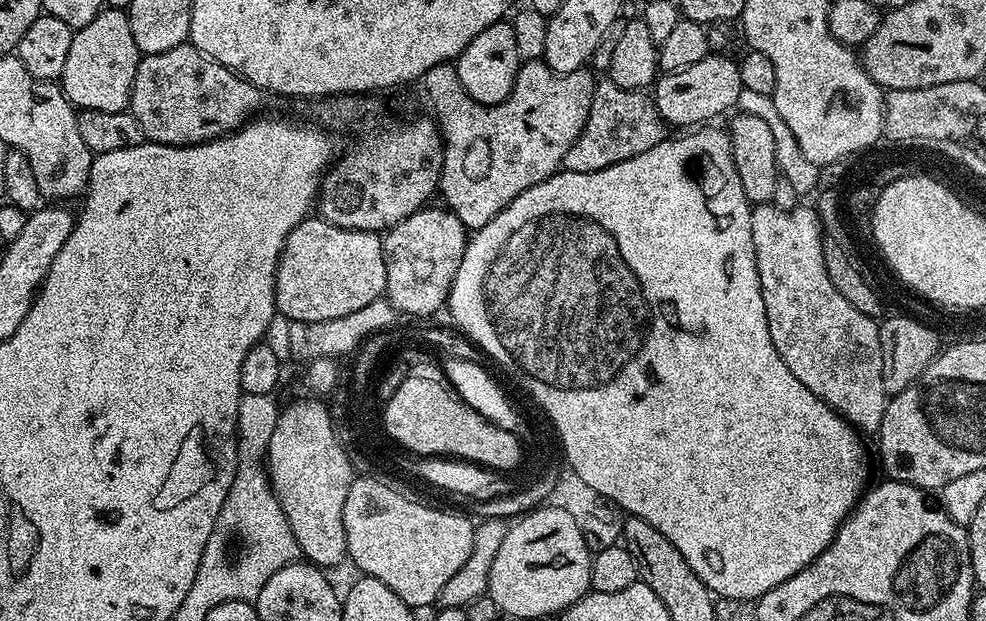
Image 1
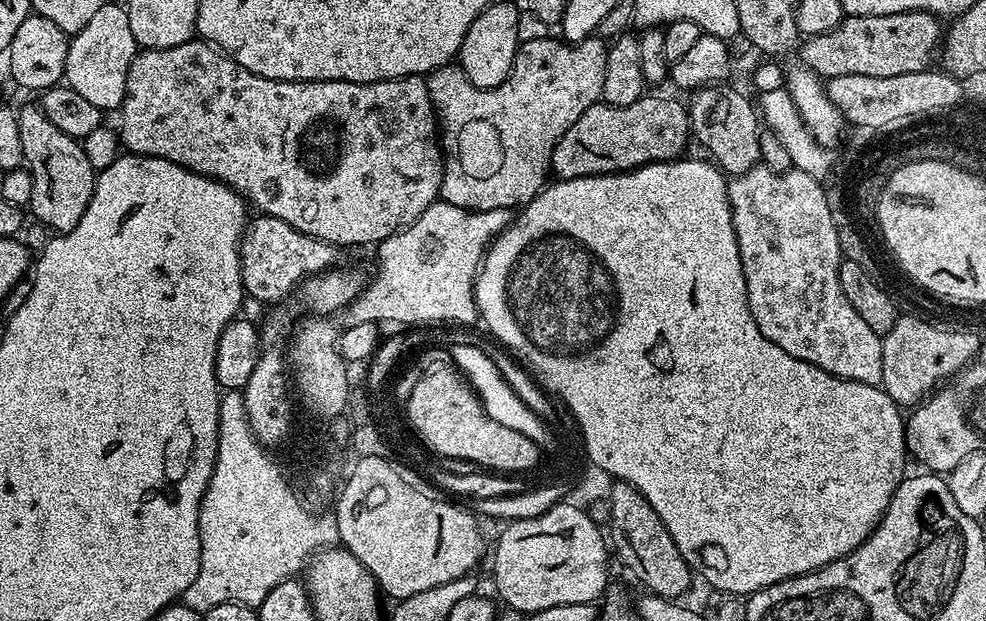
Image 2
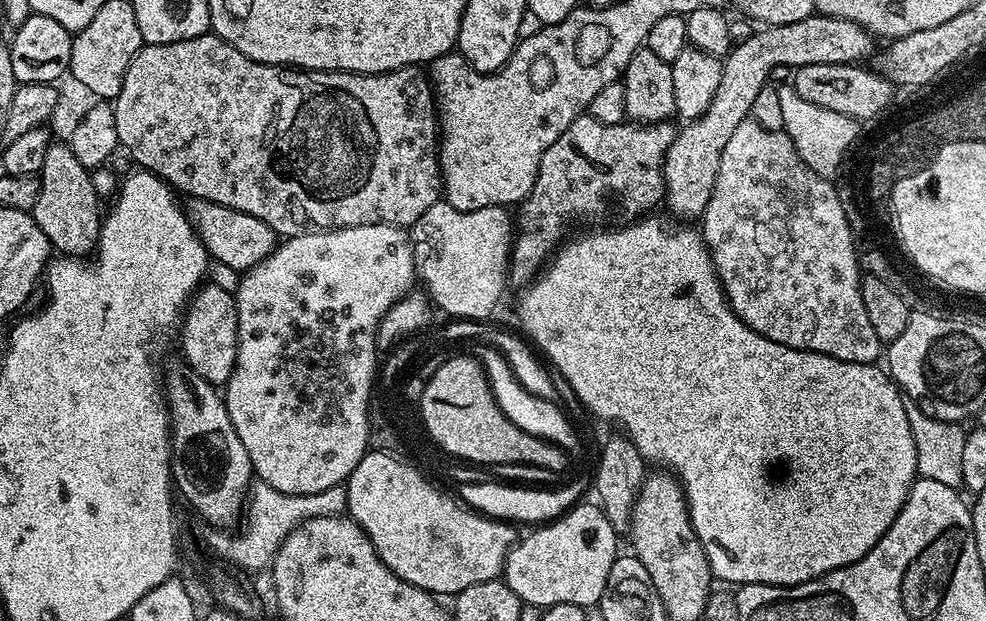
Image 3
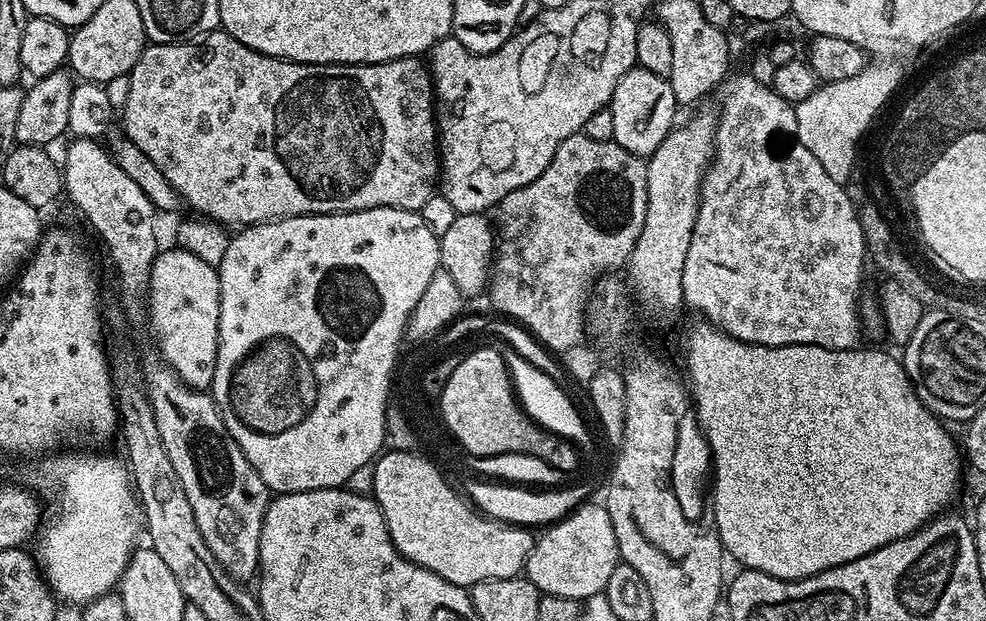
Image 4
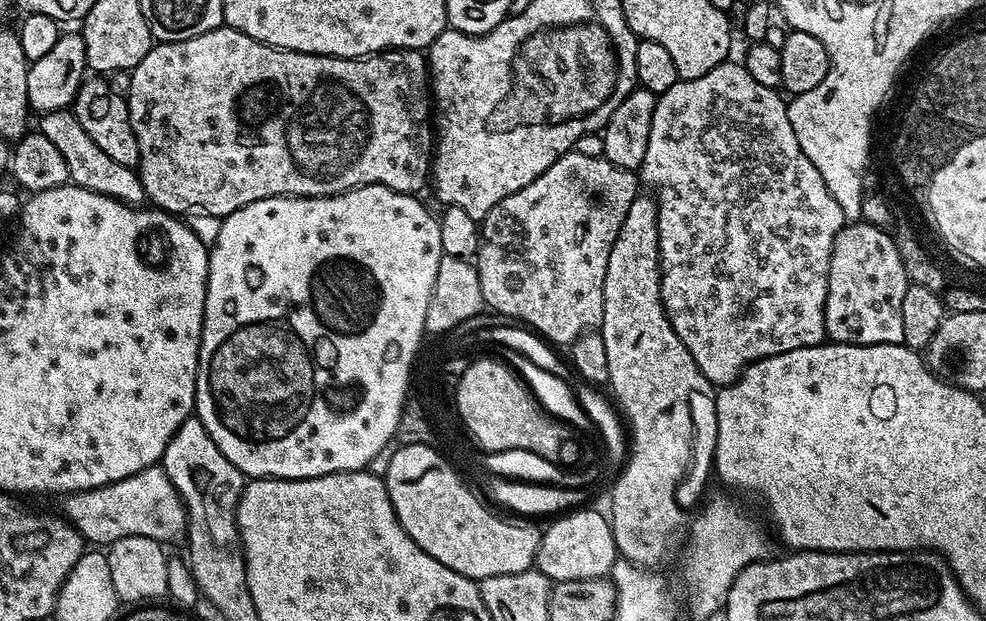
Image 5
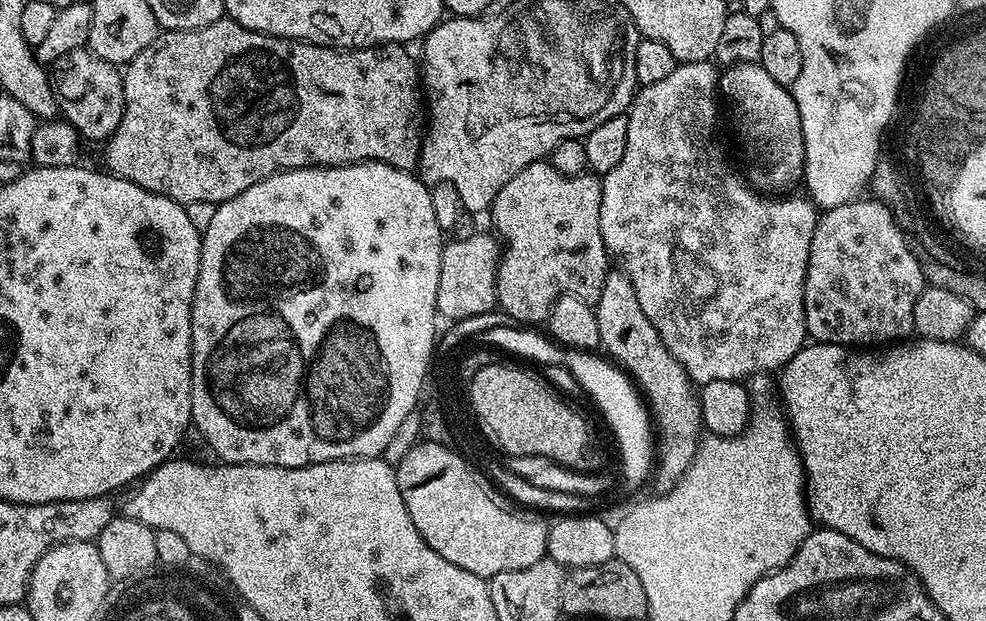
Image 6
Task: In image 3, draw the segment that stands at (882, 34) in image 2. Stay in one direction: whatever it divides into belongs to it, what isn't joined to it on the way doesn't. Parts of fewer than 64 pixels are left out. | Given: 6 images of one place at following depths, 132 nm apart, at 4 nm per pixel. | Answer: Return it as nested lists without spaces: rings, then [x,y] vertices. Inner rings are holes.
[[[814,14],[810,18],[802,18],[802,22],[786,22],[786,26],[764,26],[759,30],[753,31],[750,38],[746,38],[746,42],[735,45],[732,51],[727,56],[723,57],[724,65],[722,66],[722,78],[718,81],[718,90],[714,90],[714,98],[710,102],[710,106],[707,110],[696,117],[695,120],[687,121],[677,131],[674,142],[670,142],[670,150],[664,155],[664,200],[668,208],[673,212],[673,217],[679,218],[684,222],[692,222],[692,219],[703,217],[706,206],[710,202],[710,194],[714,194],[714,182],[718,182],[718,166],[722,166],[722,150],[726,150],[726,142],[730,142],[730,134],[734,134],[734,130],[740,125],[741,121],[749,119],[752,107],[754,106],[754,97],[758,94],[758,90],[766,83],[769,83],[768,75],[770,70],[775,68],[782,68],[785,70],[795,70],[802,66],[826,66],[827,64],[860,64],[863,61],[863,56],[871,57],[874,52],[874,37],[872,33],[868,32],[862,26],[858,26],[854,22],[850,22],[846,18],[834,18],[833,16],[822,16]]]

